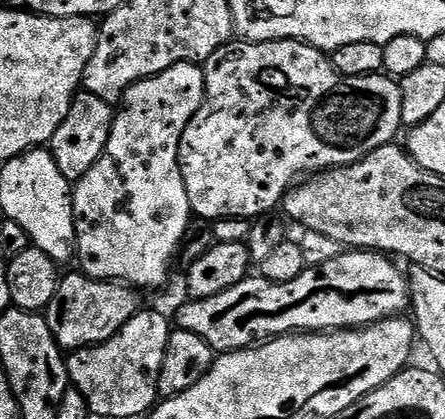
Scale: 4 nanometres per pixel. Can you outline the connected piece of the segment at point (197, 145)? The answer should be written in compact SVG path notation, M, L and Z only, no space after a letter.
M234 40L215 51L204 62L205 98L195 111L191 123L183 131L183 139L177 158L181 160L183 183L187 187L187 199L193 208L193 217L207 221L222 221L224 217L243 217L256 219L272 214L272 209L282 204L285 194L302 179L327 169L337 169L340 165L354 165L359 159L371 155L379 147L390 144L397 132L403 129L401 124L401 86L394 78L381 73L372 73L366 77L342 77L332 60L322 50L303 41L247 41Z

